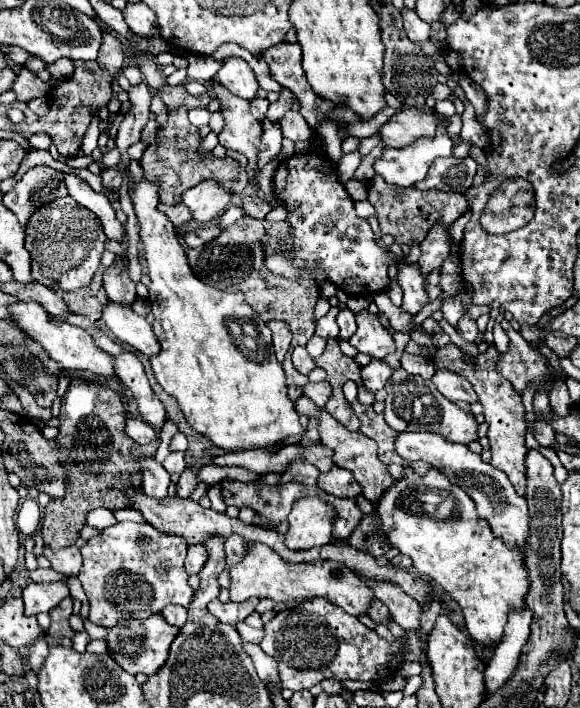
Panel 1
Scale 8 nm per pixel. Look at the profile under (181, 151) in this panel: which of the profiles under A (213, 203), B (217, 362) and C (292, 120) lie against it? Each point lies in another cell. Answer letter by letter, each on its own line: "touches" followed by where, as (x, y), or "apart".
A: touches (208, 179)
B: touches (159, 186)
C: apart

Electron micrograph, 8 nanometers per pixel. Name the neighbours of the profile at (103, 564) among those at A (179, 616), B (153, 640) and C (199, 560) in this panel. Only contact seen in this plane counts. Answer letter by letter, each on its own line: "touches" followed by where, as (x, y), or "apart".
A: touches (175, 605)
B: touches (135, 619)
C: touches (184, 561)

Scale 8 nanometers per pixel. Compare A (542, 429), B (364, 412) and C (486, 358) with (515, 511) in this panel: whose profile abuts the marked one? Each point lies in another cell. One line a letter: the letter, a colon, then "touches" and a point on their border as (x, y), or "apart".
A: apart
B: touches (394, 446)
C: touches (507, 477)

